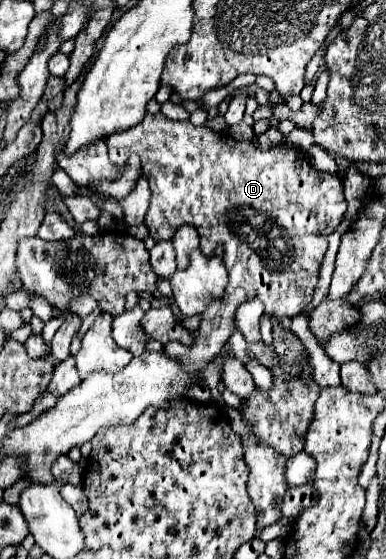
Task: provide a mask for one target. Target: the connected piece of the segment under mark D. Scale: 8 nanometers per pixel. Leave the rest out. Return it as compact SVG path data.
M147 113L141 123L131 129L111 133L107 139L109 159L113 165L123 167L131 153L141 157L143 175L149 181L151 201L145 215L145 227L155 241L173 239L181 225L191 225L197 229L201 239L201 251L205 257L219 257L229 273L229 285L225 295L209 305L203 313L203 323L199 327L199 337L191 347L177 345L169 341L163 353L185 365L187 371L201 371L225 345L229 335L235 331L233 317L241 303L249 299L261 299L265 305L265 315L269 317L295 317L313 299L313 289L317 285L319 267L327 251L327 237L343 221L347 203L343 197L341 177L319 173L311 167L307 155L289 147L285 143L275 145L267 151L255 147L253 141L235 141L231 135L213 133L207 127L195 127L189 121L171 121L165 115Z

